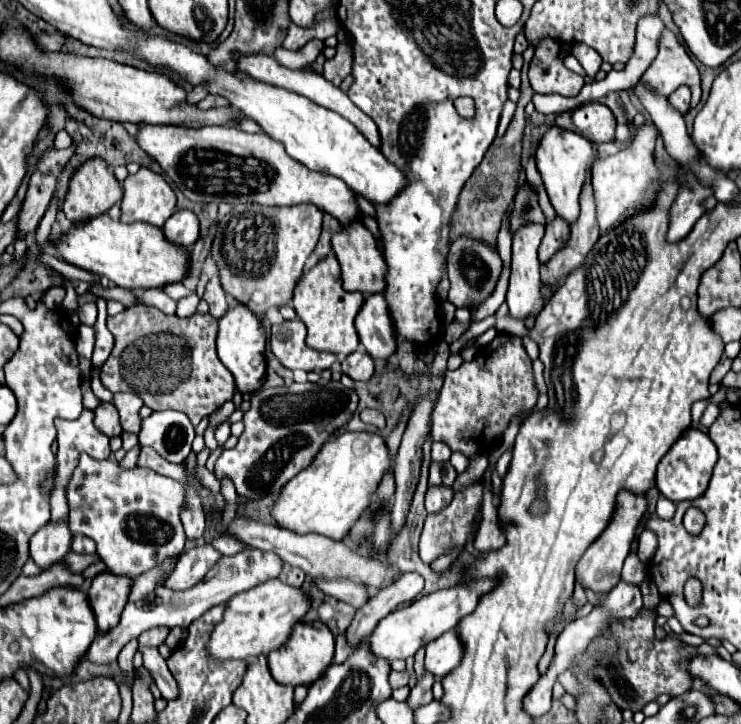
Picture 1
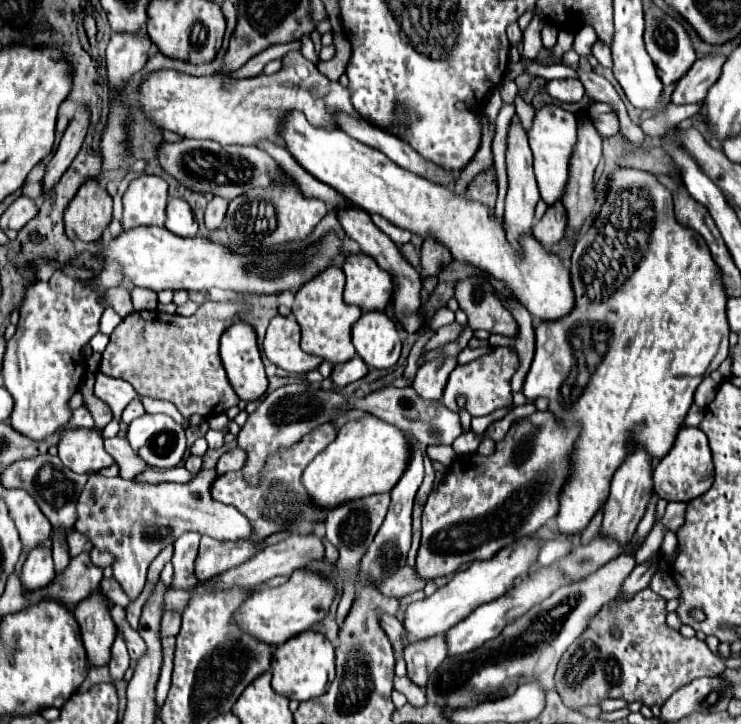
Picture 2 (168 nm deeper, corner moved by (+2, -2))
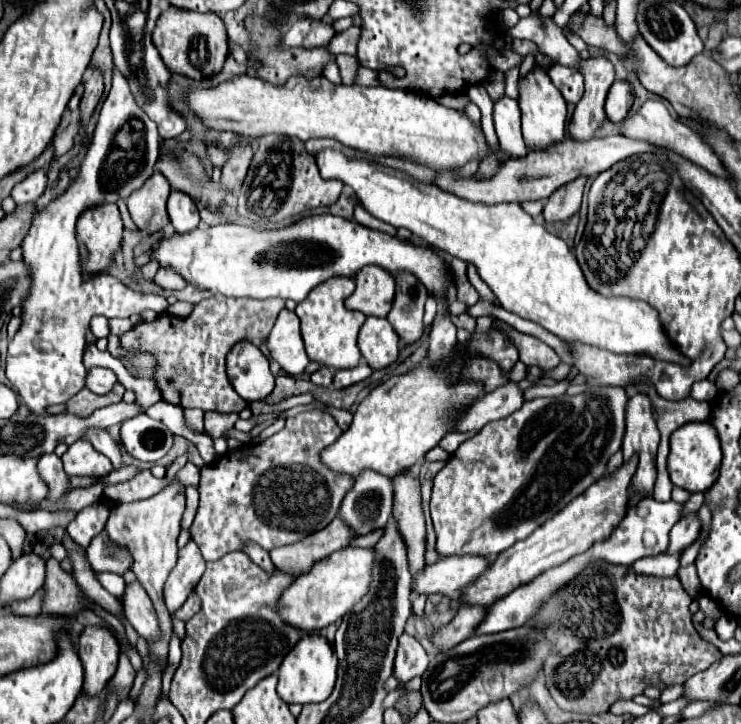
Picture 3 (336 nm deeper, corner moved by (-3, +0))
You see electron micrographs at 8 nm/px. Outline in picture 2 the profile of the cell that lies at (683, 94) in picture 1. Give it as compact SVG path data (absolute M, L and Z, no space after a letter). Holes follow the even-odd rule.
M721 53L697 59L693 67L687 71L687 75L679 79L677 89L671 95L671 101L675 105L703 101L707 97L709 87L713 87L713 83L719 79L723 63L725 63L725 55Z

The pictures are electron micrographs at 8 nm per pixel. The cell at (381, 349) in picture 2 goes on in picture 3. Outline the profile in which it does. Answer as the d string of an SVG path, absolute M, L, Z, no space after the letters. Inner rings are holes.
M368 317L360 329L358 347L372 369L384 369L398 359L400 337L388 319Z

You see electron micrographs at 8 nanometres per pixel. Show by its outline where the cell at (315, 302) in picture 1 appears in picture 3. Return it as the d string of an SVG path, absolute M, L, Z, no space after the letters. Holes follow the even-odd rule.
M332 277L330 281L324 281L318 285L318 289L312 289L306 297L306 301L298 303L296 315L302 321L302 339L306 345L306 353L312 361L318 361L330 369L352 369L360 363L362 355L356 345L358 331L366 319L364 313L348 311L344 307L344 299L354 291L354 279L350 277Z

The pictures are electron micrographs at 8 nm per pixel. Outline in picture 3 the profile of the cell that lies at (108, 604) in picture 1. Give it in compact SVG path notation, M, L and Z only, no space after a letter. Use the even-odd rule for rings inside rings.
M88 625L78 637L78 655L84 665L84 693L98 695L118 665L118 639L108 627Z

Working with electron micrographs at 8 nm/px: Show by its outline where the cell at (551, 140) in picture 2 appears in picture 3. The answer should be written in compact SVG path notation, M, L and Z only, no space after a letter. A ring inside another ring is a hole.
M532 69L526 79L520 81L520 111L522 111L522 135L532 151L546 151L552 145L564 141L566 127L566 101L562 93L552 85L550 77L542 69Z

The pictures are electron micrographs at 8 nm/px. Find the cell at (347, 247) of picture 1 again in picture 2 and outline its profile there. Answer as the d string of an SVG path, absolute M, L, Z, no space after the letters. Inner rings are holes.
M349 253L343 265L343 271L347 275L347 285L343 293L343 301L349 305L361 307L361 311L385 311L385 307L391 301L393 295L393 283L381 267L377 267L377 261L365 253Z

